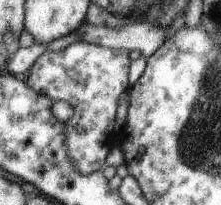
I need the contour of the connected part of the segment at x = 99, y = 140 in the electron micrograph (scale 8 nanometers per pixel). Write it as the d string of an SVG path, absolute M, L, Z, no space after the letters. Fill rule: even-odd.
M77 41L61 51L45 52L30 68L27 83L34 90L72 106L73 115L65 122L66 144L77 169L86 175L100 170L112 150L120 98L131 88L128 70L132 61L126 50Z

